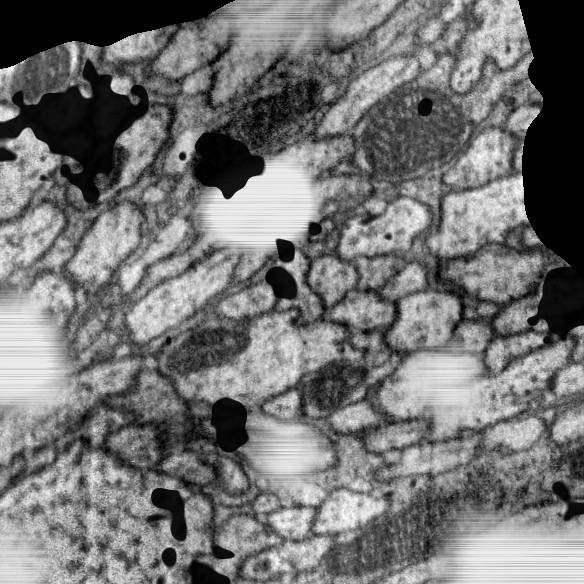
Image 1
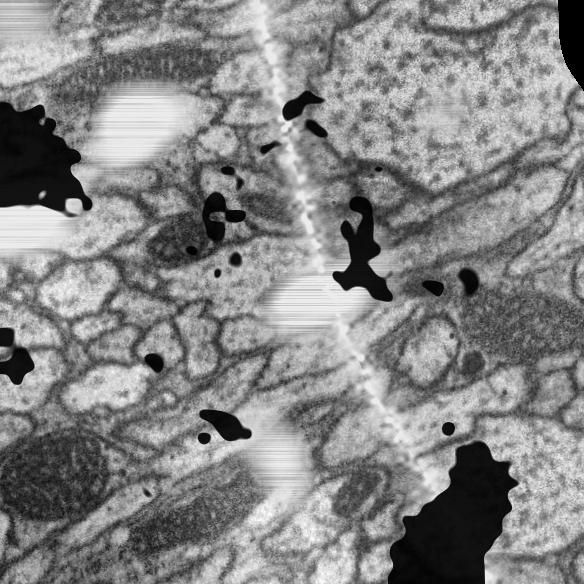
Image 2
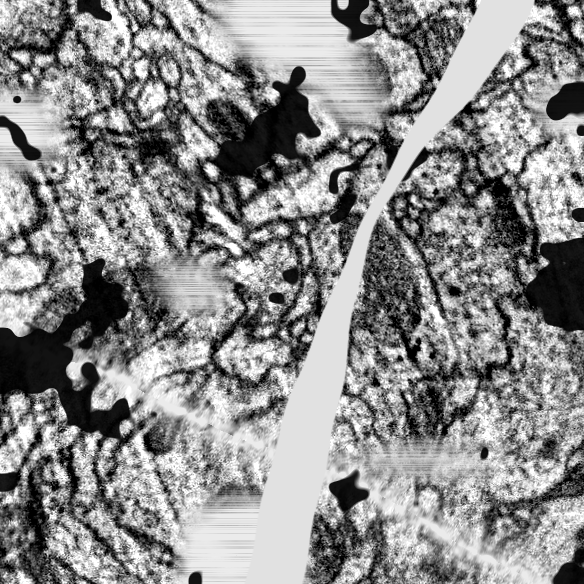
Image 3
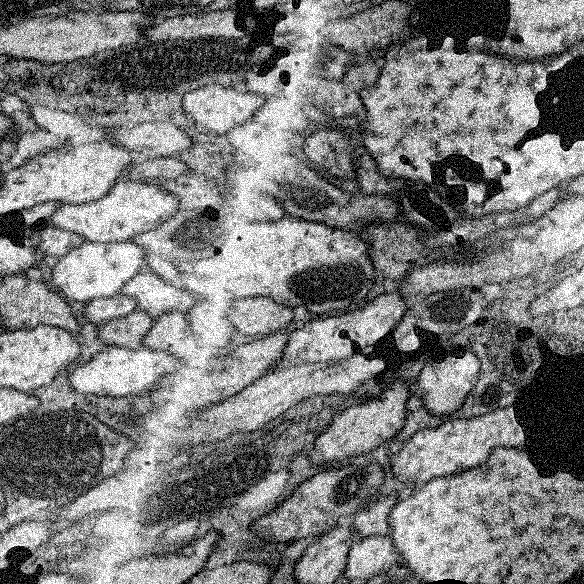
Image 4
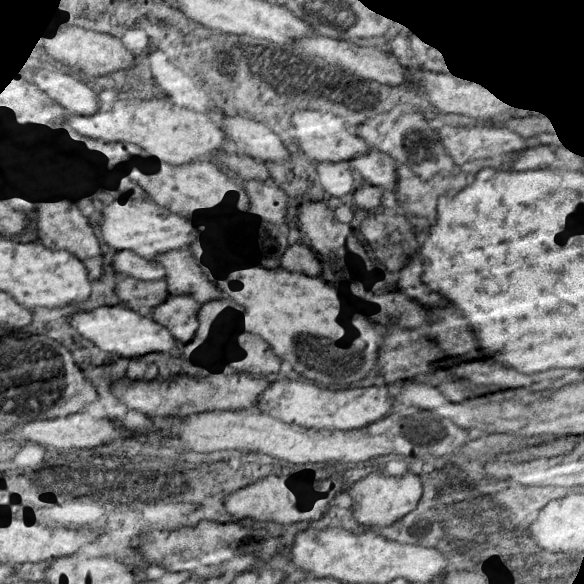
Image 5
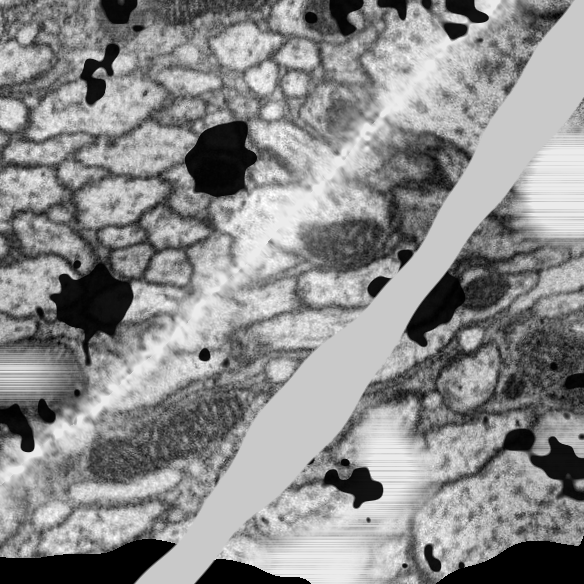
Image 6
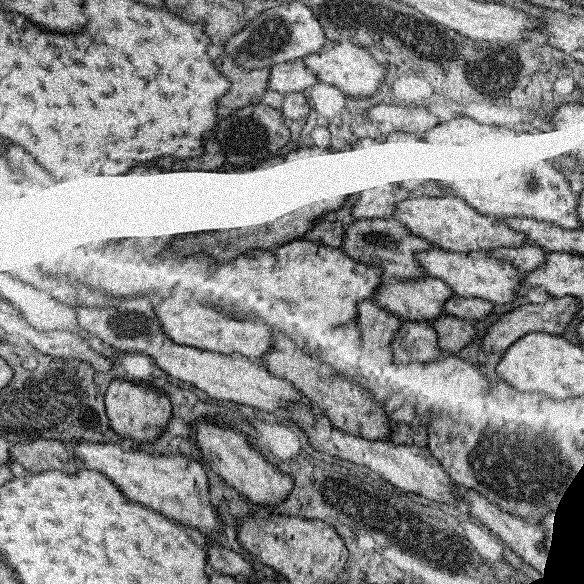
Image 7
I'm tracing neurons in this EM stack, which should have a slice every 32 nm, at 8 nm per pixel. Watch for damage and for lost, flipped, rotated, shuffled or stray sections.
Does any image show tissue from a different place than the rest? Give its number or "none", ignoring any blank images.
3

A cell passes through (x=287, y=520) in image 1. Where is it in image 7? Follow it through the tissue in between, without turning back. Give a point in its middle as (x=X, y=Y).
(x=292, y=77)

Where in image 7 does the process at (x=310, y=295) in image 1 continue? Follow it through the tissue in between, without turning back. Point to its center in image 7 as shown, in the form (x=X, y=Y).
(x=377, y=328)

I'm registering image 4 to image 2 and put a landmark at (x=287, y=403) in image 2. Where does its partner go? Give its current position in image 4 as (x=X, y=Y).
(x=295, y=388)

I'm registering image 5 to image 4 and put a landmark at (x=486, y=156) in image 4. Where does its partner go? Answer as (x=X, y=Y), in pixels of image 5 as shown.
(x=522, y=311)

